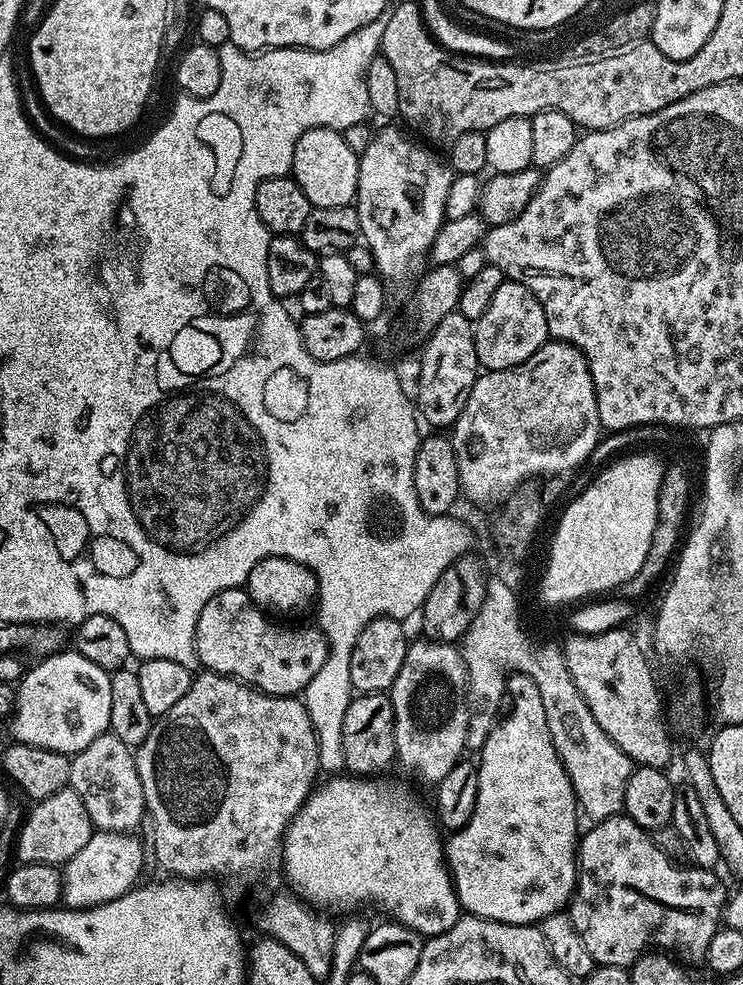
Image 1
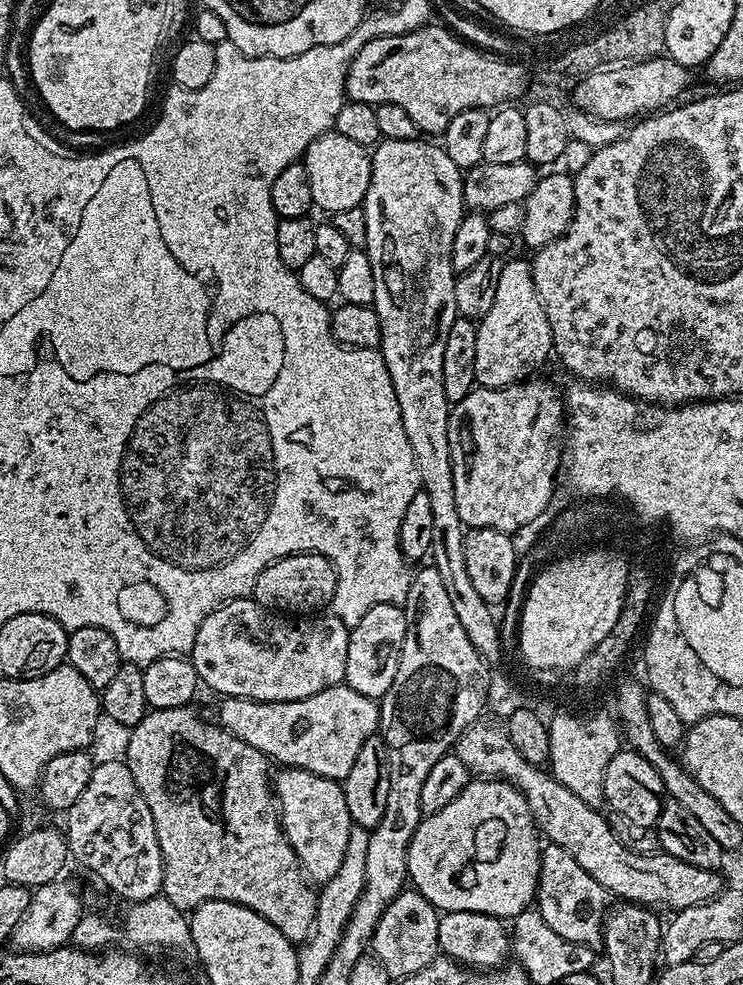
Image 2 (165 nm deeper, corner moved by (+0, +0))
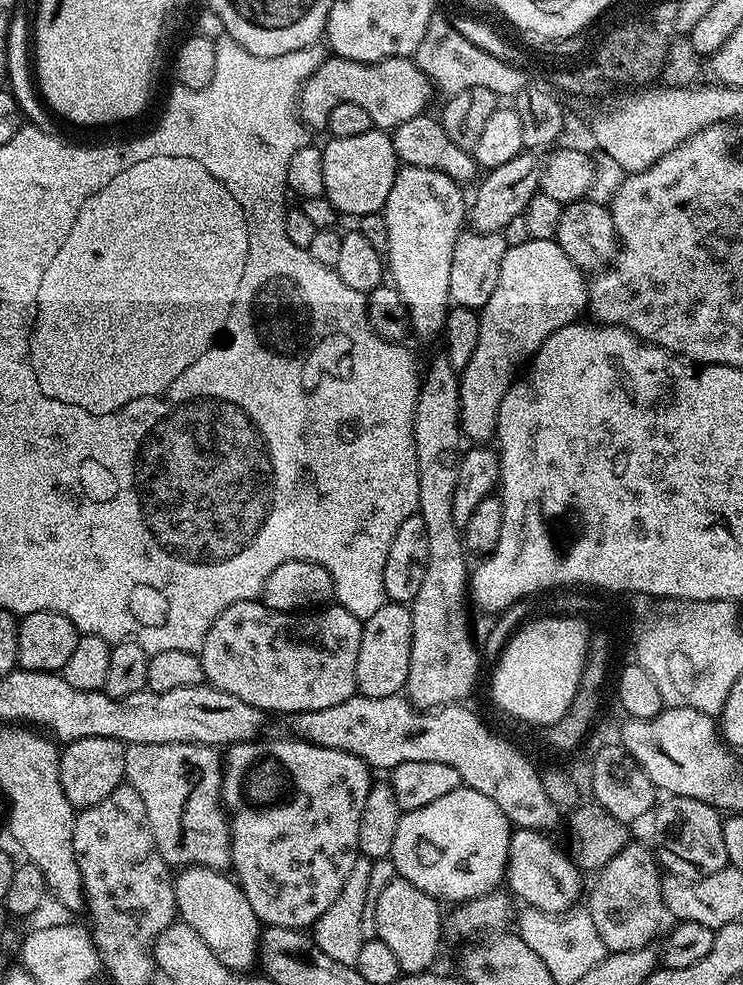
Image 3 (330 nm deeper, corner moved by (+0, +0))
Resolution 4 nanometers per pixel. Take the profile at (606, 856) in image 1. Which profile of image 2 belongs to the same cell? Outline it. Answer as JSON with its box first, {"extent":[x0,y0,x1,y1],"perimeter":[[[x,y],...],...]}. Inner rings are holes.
{"extent":[535,842,610,950],"perimeter":[[[551,842],[543,845],[540,854],[540,884],[536,888],[535,911],[539,912],[542,922],[575,944],[581,944],[593,950],[604,947],[604,917],[610,907],[610,894],[574,858],[565,848]]]}

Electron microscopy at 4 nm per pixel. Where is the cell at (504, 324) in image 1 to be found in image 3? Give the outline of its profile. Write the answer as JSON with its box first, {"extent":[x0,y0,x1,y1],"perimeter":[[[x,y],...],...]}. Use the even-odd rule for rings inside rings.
{"extent":[459,238,588,446],"perimeter":[[[529,238],[521,245],[514,245],[506,250],[506,258],[502,258],[502,271],[498,274],[498,286],[494,286],[494,294],[490,294],[490,302],[486,302],[486,306],[479,309],[478,346],[474,346],[474,354],[470,362],[463,372],[459,373],[460,430],[465,441],[472,440],[468,442],[476,446],[484,446],[495,437],[498,406],[502,406],[502,398],[510,390],[518,373],[536,355],[542,342],[546,342],[546,338],[554,334],[554,330],[579,321],[587,307],[588,280],[585,273],[574,261],[566,258],[562,246],[558,246],[555,239]]]}

